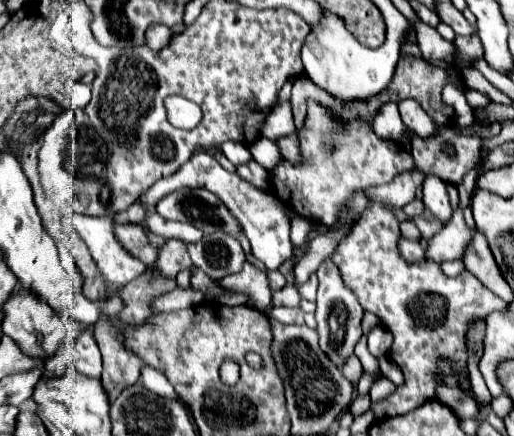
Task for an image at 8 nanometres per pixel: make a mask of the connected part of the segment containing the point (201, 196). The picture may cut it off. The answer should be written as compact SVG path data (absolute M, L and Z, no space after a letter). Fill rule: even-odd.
M181 189L181 191L175 191L175 193L169 193L167 197L163 197L159 203L157 203L157 213L165 219L171 219L171 221L187 221L191 225L195 225L197 229L201 229L203 233L217 233L217 231L223 231L231 237L235 237L241 247L245 251L249 251L249 241L247 237L243 235L243 227L241 223L237 221L237 217L227 209L227 205L217 197L213 195L211 191L207 189Z

